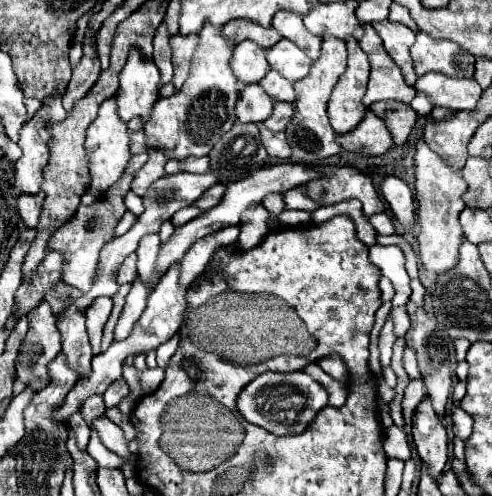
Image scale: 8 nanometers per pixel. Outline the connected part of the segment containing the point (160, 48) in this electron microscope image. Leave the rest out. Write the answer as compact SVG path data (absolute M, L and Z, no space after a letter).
M164 24L158 28L156 36L154 36L154 62L156 66L160 68L160 84L158 84L158 90L162 86L166 86L170 80L172 80L172 62L170 62L170 44L168 44L168 34L166 34L166 28Z

